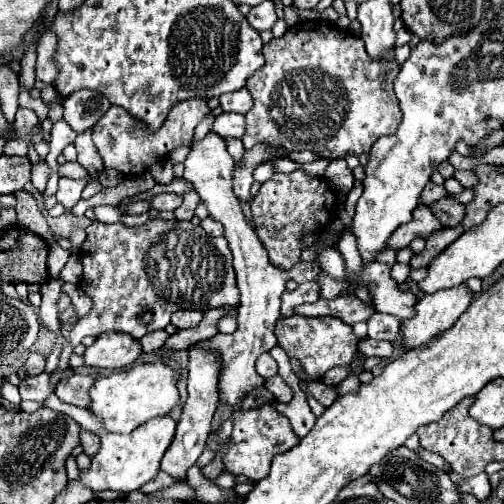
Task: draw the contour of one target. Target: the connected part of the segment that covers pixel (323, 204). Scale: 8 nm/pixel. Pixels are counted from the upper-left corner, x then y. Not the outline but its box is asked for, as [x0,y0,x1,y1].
[252,171,336,269]

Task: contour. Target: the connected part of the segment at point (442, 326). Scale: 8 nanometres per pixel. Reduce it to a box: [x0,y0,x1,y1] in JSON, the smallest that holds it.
[402,283,474,349]

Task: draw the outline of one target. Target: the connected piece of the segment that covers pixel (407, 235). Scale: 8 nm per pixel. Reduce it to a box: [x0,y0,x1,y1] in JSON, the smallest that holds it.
[388,205,442,249]

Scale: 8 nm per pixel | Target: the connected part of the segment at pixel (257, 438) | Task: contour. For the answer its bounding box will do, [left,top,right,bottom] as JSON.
[224,403,300,483]

